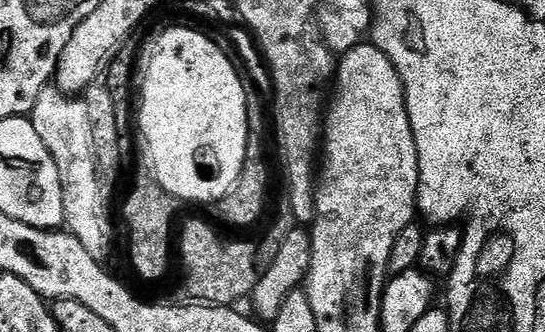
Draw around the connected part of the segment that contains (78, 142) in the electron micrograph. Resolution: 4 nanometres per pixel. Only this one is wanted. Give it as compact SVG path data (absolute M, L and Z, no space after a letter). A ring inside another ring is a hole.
M55 87L44 88L38 95L38 103L32 109L30 120L34 131L38 131L38 139L46 143L46 151L50 151L58 167L58 179L62 179L64 225L67 232L76 237L96 261L103 262L112 245L112 221L108 218L108 205L100 190L102 178L92 158L90 123L83 100L62 93Z

